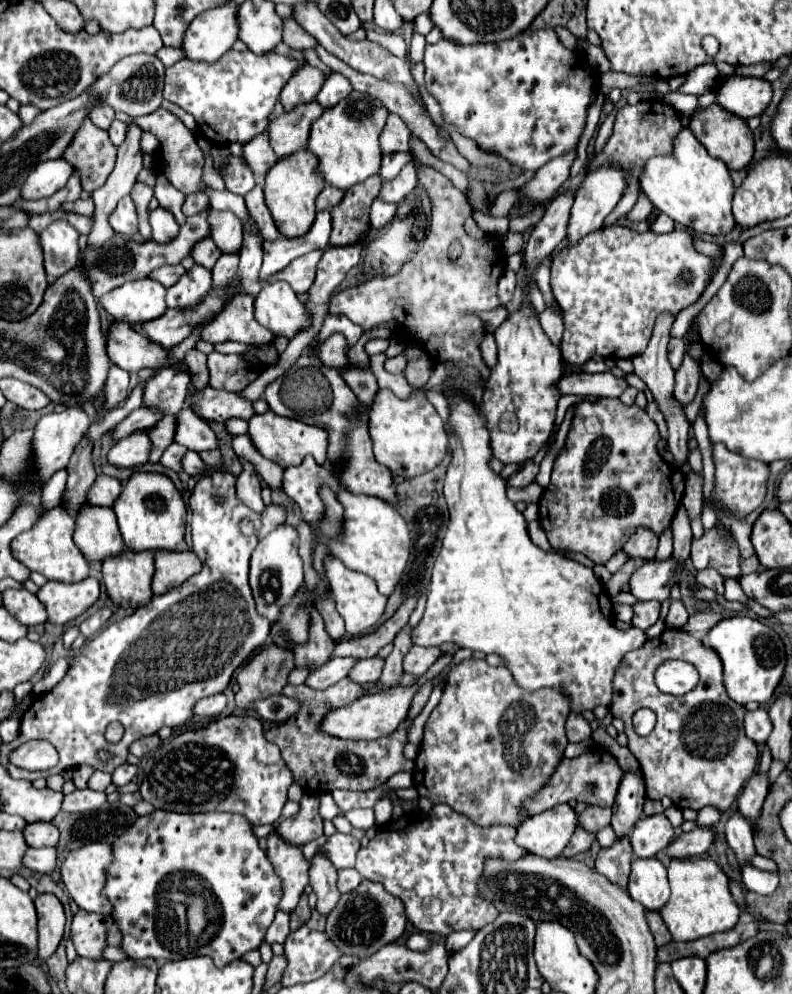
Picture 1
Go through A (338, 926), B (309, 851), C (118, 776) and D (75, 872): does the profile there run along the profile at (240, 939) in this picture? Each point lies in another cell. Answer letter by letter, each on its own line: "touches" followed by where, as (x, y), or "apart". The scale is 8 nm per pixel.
A: apart
B: apart
C: apart
D: touches (106, 880)

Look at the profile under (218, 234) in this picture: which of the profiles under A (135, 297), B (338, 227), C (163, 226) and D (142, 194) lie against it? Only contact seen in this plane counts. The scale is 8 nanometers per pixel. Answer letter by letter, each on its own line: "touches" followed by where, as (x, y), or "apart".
A: apart
B: apart
C: apart
D: apart

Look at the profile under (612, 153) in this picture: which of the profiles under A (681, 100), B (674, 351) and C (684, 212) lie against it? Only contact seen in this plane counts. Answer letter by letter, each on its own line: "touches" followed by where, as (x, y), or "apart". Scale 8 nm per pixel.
A: touches (671, 106)
B: apart
C: touches (661, 155)

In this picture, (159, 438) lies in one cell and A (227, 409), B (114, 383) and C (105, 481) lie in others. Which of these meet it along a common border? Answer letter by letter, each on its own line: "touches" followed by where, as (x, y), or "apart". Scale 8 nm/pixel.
A: apart
B: apart
C: apart

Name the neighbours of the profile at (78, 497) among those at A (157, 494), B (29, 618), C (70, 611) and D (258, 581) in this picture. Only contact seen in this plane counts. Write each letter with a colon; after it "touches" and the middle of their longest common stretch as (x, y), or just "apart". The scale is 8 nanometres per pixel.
A: apart
B: apart
C: apart
D: apart

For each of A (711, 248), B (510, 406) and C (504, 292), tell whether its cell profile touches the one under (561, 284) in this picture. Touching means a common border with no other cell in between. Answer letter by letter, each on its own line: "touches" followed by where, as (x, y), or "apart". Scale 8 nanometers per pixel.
A: touches (699, 250)
B: touches (561, 355)
C: apart

